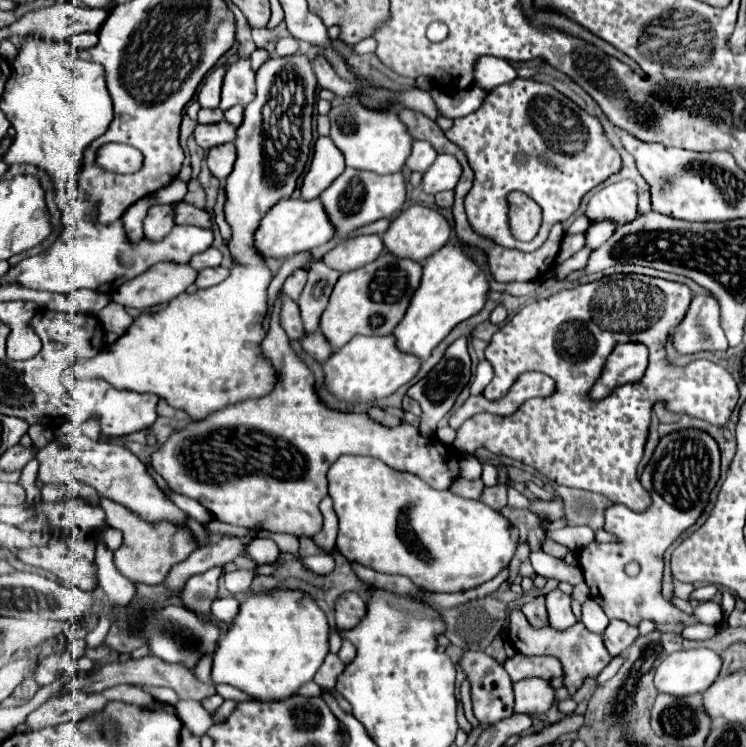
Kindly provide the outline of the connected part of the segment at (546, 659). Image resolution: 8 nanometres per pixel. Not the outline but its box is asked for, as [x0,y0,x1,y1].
[504,655,562,681]

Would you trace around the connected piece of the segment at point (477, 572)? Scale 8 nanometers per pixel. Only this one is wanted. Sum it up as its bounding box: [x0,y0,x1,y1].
[328,455,518,593]

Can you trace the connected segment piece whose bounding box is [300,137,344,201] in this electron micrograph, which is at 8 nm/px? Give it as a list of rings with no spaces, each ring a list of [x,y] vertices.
[[[318,137],[314,143],[314,155],[310,171],[302,181],[302,199],[310,201],[320,197],[324,189],[332,185],[332,181],[344,171],[344,155],[336,151],[336,145],[330,137]]]

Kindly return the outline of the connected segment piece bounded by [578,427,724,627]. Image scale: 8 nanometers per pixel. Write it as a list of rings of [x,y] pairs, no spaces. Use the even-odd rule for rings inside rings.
[[[680,429],[674,433],[668,433],[660,439],[660,443],[654,449],[654,455],[650,459],[650,463],[644,467],[642,471],[642,485],[644,489],[648,489],[650,497],[652,497],[652,505],[642,511],[642,513],[634,513],[630,511],[626,505],[612,505],[610,509],[606,509],[606,521],[604,521],[604,529],[608,533],[612,533],[618,541],[614,543],[590,543],[586,549],[578,551],[578,559],[580,559],[580,567],[586,579],[586,585],[590,589],[590,597],[604,609],[604,613],[610,619],[620,619],[626,621],[628,625],[638,625],[640,621],[648,619],[654,621],[658,625],[696,625],[696,623],[704,623],[704,625],[720,625],[722,621],[722,607],[714,601],[704,601],[700,603],[692,615],[680,611],[678,607],[674,607],[670,601],[666,601],[660,593],[660,581],[662,581],[662,555],[664,551],[688,529],[694,525],[694,521],[700,517],[700,513],[704,511],[704,507],[708,505],[708,497],[710,491],[714,489],[716,481],[720,477],[720,451],[718,451],[718,443],[714,441],[714,437],[702,429]],[[630,561],[638,561],[640,563],[640,573],[636,577],[628,577],[624,567]]]

